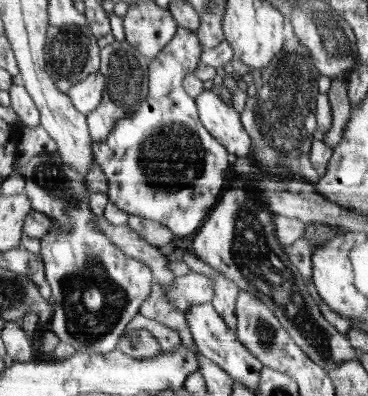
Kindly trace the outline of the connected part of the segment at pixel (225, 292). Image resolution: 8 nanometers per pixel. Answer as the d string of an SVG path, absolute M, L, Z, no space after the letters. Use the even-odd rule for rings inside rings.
M190 253L184 254L179 259L188 264L190 270L200 272L199 274L215 282L215 296L211 303L214 305L216 312L227 321L228 327L236 332L238 322L235 314L235 304L238 293L241 291L238 289L236 282L227 278L222 272L213 269L209 264L202 262L196 256L190 255Z

